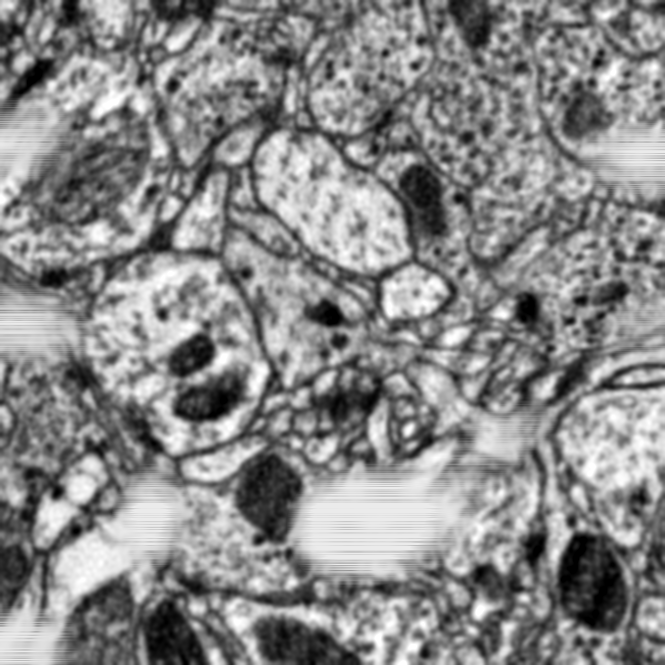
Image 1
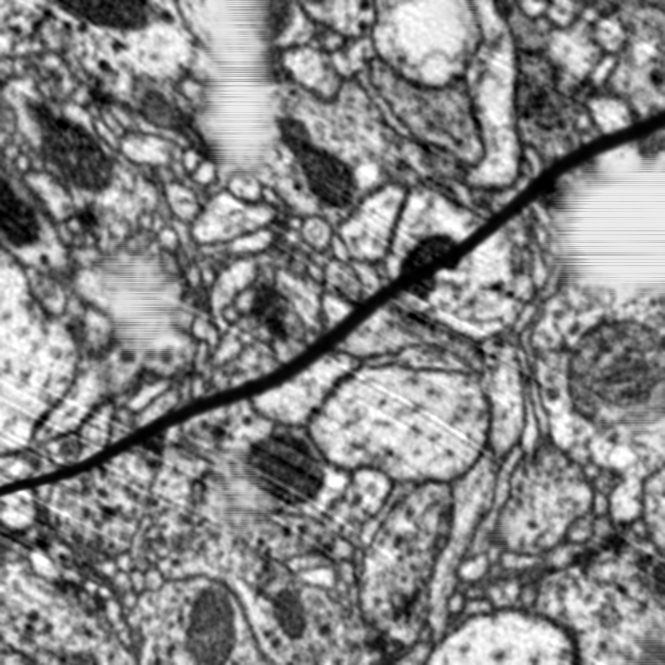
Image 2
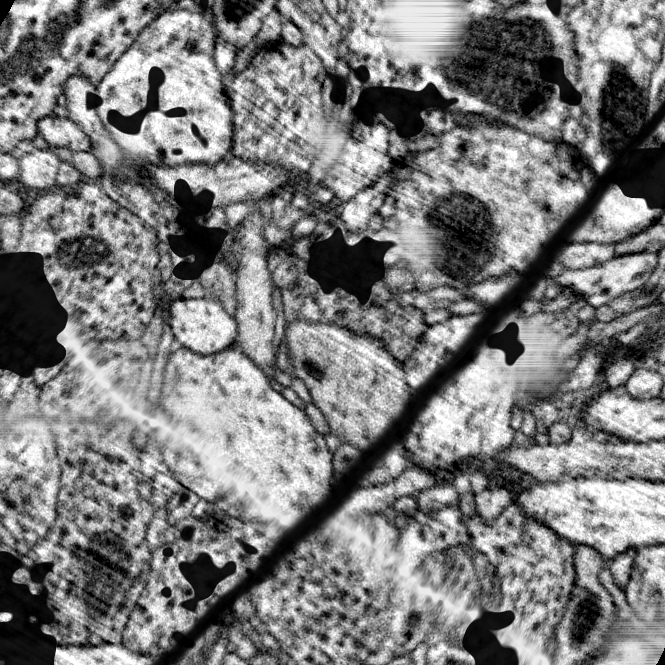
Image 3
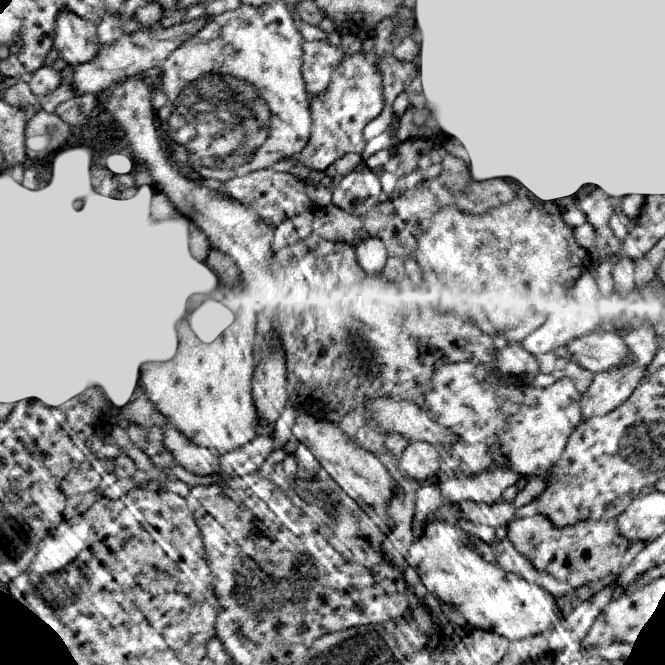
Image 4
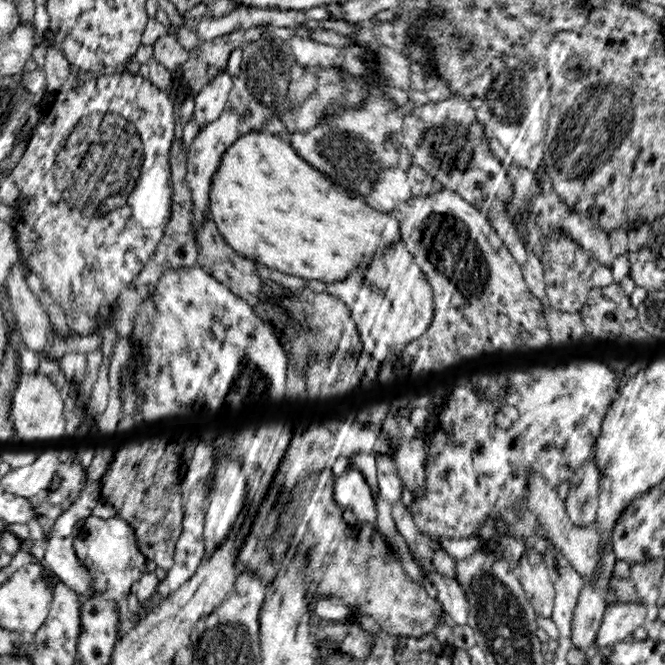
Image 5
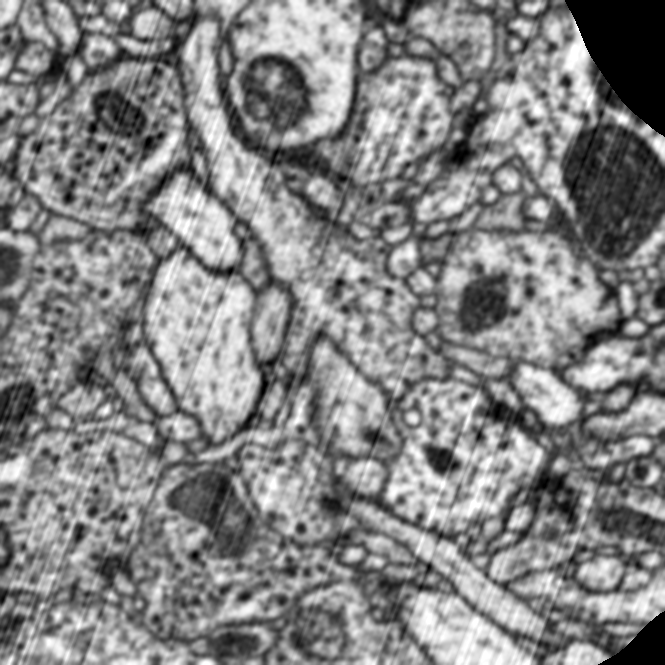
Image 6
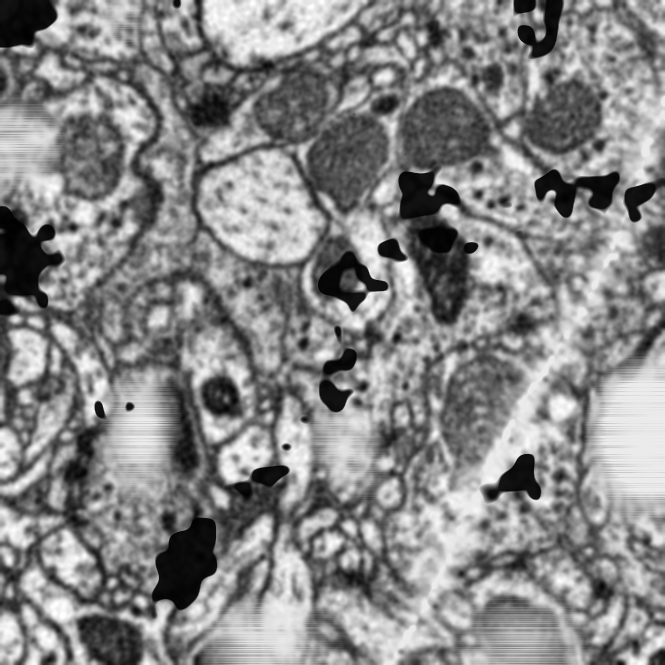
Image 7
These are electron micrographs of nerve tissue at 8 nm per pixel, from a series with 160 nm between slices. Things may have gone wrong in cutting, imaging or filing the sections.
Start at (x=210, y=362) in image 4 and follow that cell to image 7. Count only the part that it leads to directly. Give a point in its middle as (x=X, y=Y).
(x=256, y=202)

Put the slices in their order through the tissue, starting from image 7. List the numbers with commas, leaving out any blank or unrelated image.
7, 5, 2, 1, 3, 6, 4

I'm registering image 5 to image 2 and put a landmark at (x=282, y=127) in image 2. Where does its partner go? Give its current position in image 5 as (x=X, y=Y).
(x=277, y=533)

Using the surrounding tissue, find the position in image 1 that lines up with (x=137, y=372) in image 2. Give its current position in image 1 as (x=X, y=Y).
(x=531, y=388)

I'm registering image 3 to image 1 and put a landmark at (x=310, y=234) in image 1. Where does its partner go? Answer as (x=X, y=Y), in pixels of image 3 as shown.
(x=310, y=439)

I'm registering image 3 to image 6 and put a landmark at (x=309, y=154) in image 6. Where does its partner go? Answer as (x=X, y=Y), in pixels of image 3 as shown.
(x=228, y=195)

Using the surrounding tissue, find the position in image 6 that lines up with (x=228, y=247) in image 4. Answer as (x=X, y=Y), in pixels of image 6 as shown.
(x=250, y=237)

